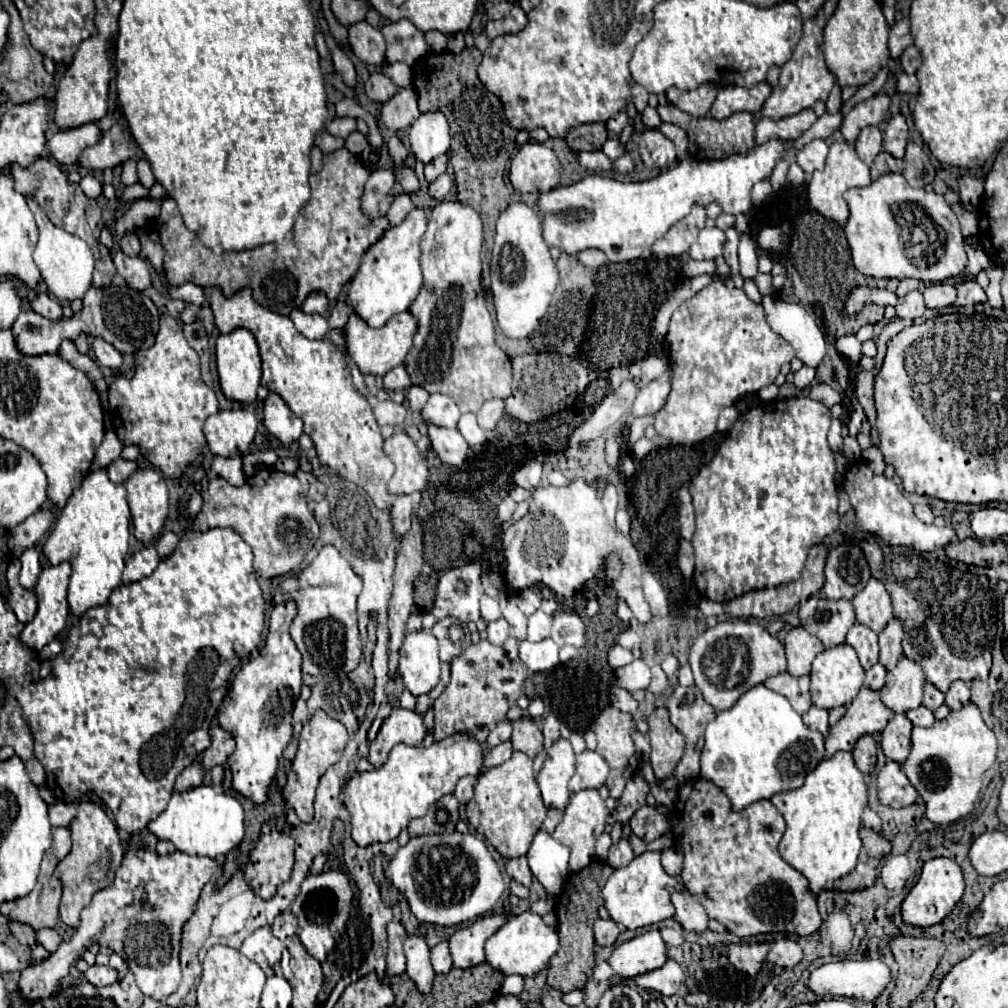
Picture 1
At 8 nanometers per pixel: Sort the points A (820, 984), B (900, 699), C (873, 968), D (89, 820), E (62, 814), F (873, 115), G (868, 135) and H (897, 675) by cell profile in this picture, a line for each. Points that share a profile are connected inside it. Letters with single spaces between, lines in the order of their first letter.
A C
B H
D
E
F
G

